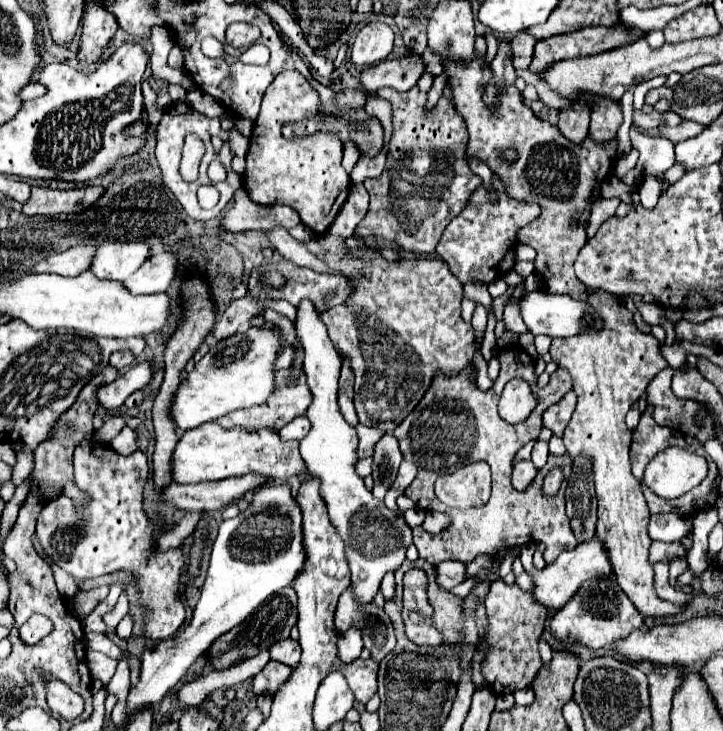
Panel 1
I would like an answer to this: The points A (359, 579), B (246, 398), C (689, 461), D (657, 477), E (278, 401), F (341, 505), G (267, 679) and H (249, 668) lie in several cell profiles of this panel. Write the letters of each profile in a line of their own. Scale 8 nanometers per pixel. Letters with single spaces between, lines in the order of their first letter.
A F
B
C D
E
G
H

